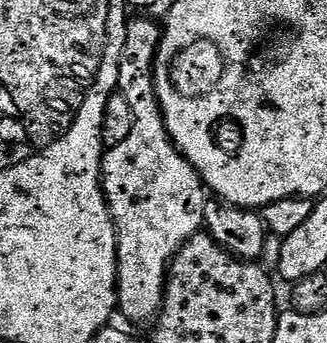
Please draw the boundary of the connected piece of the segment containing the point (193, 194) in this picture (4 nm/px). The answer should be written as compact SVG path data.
M131 19L127 25L127 39L123 43L123 67L117 73L119 79L118 90L125 97L125 101L129 101L129 109L133 109L133 117L135 124L133 125L133 133L129 133L129 137L125 137L125 141L121 141L121 145L110 148L103 157L103 195L107 198L107 206L111 209L111 217L115 221L115 230L119 237L119 286L117 288L117 307L127 319L132 319L135 323L150 324L152 320L158 316L163 309L163 297L167 294L167 277L171 269L171 263L175 259L175 255L185 246L187 242L200 234L204 230L205 209L209 206L209 192L203 182L202 177L197 173L197 169L190 163L182 153L177 150L175 143L171 139L171 135L167 132L167 126L163 120L163 111L159 108L159 95L155 92L155 60L159 58L159 43L163 40L163 32L160 24L154 23L151 19Z

